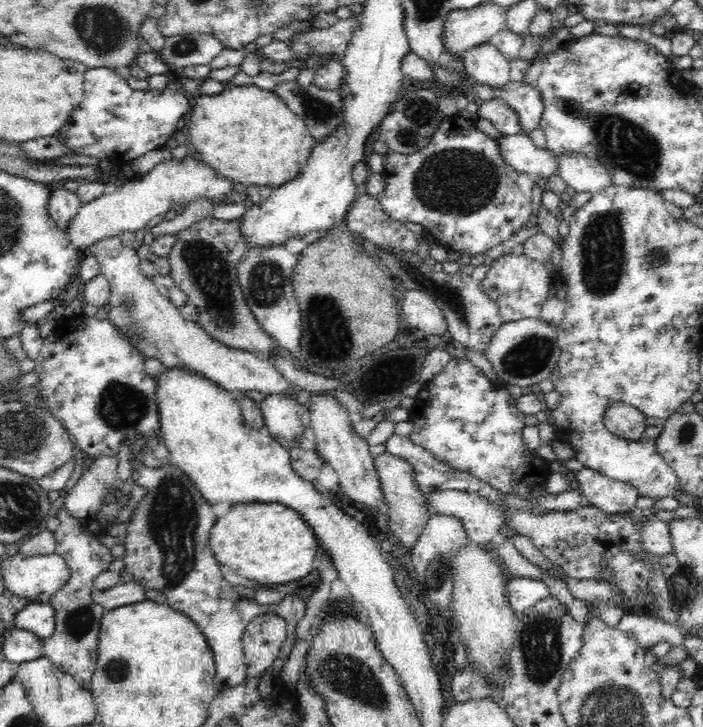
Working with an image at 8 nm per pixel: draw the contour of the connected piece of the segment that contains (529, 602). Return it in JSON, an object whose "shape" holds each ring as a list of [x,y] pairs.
{"shape":[[[528,577],[508,578],[507,596],[512,611],[519,615],[550,595],[550,588],[543,581]]]}

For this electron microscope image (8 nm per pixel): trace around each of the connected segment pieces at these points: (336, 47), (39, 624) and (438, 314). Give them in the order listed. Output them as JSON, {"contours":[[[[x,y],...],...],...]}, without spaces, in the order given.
{"contours":[[[[353,15],[346,20],[338,19],[338,22],[326,30],[318,30],[313,28],[307,33],[296,35],[286,43],[290,43],[292,47],[292,58],[296,58],[296,62],[307,61],[309,52],[318,54],[319,56],[328,53],[343,54],[346,46],[350,41],[352,32],[358,28],[358,15]]],[[[30,602],[15,618],[15,628],[28,630],[36,637],[49,638],[56,628],[56,612],[50,603]]],[[[406,290],[400,294],[399,301],[400,311],[404,313],[409,327],[415,326],[426,334],[434,334],[437,338],[448,330],[442,309],[426,292]]]]}

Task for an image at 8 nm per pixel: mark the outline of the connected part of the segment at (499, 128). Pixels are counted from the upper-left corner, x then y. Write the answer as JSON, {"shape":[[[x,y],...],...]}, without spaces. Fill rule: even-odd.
{"shape":[[[493,98],[482,101],[479,103],[479,108],[475,118],[489,120],[499,136],[523,134],[518,114],[502,99]]]}

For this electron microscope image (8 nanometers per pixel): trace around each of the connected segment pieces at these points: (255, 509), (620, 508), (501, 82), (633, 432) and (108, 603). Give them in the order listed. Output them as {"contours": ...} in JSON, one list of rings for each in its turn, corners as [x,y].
{"contours":[[[[238,503],[234,506],[231,506],[231,509],[222,517],[219,517],[215,520],[215,523],[210,529],[209,536],[209,547],[211,548],[214,558],[222,565],[232,568],[232,570],[243,576],[244,578],[249,578],[250,580],[256,580],[258,586],[262,587],[274,587],[282,589],[283,585],[287,582],[292,582],[293,580],[298,580],[312,572],[312,561],[316,552],[318,552],[318,541],[312,532],[310,526],[307,525],[307,522],[301,517],[299,512],[296,512],[294,509],[288,508],[280,503]]],[[[588,467],[576,472],[575,476],[580,488],[578,492],[587,504],[612,514],[636,509],[640,493],[629,482],[606,478],[600,471]]],[[[489,42],[468,48],[462,61],[465,71],[480,84],[504,88],[511,82],[509,60]]],[[[615,403],[606,408],[604,425],[614,436],[638,442],[647,427],[646,417],[634,406]]],[[[140,581],[122,582],[106,591],[93,591],[95,604],[100,604],[105,611],[115,610],[122,606],[129,606],[147,598]]]]}

